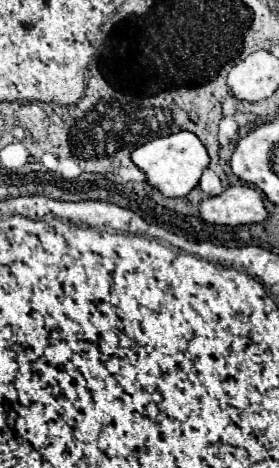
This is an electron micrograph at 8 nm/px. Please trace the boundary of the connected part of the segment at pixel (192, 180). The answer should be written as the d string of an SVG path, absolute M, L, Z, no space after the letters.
M180 130L170 136L162 136L138 146L132 152L132 162L146 172L148 182L156 186L164 196L186 196L198 182L204 168L210 162L210 156L200 142L200 138L188 130Z

